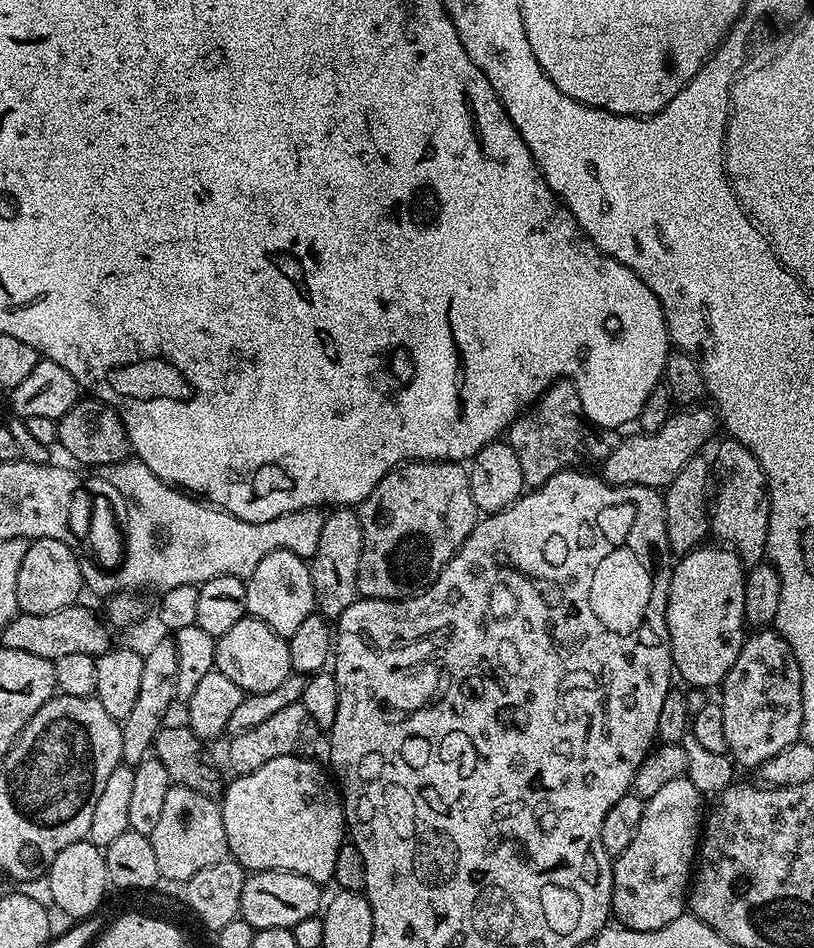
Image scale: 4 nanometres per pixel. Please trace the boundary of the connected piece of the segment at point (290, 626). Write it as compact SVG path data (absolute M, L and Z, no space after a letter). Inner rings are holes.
M274 550L254 566L254 570L246 577L246 612L258 618L285 638L298 630L301 622L316 612L316 595L312 586L312 569L305 557L298 556L288 550Z

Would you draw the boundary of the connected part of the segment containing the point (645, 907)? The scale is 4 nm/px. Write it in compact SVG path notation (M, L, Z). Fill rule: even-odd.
M686 776L670 779L656 794L647 799L638 828L630 838L630 844L622 850L622 854L618 854L612 860L610 912L619 927L649 932L685 915L690 877L698 860L698 845L702 835L702 803L704 797Z

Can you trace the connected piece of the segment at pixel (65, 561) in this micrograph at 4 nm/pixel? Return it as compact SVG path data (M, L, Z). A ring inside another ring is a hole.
M54 538L32 540L25 550L20 564L15 565L16 607L23 614L54 614L77 603L80 588L85 587L84 575L80 573L81 557L72 553L71 543Z

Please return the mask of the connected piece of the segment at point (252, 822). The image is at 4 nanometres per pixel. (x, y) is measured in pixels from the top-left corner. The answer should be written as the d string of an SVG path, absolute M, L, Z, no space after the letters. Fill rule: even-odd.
M295 754L274 758L266 762L266 766L233 779L233 784L229 783L223 789L220 813L224 819L228 850L245 870L293 872L321 886L327 885L327 880L329 883L335 877L338 852L346 843L344 802L329 773L324 773L316 762L315 759L304 759Z

